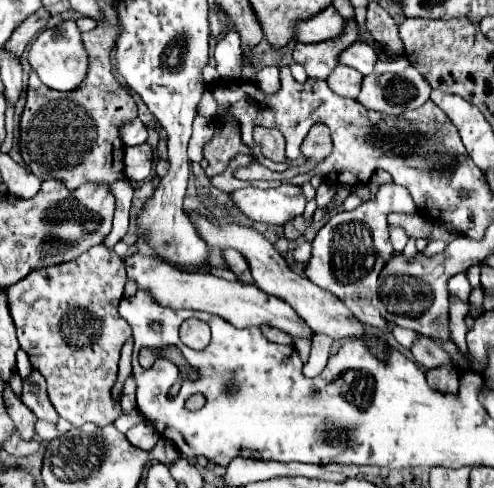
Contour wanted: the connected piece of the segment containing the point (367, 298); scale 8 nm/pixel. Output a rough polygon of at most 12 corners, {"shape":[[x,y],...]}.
{"shape":[[398,184],[334,214],[312,242],[310,282],[388,332],[378,276],[396,254],[390,212],[416,212]]}

